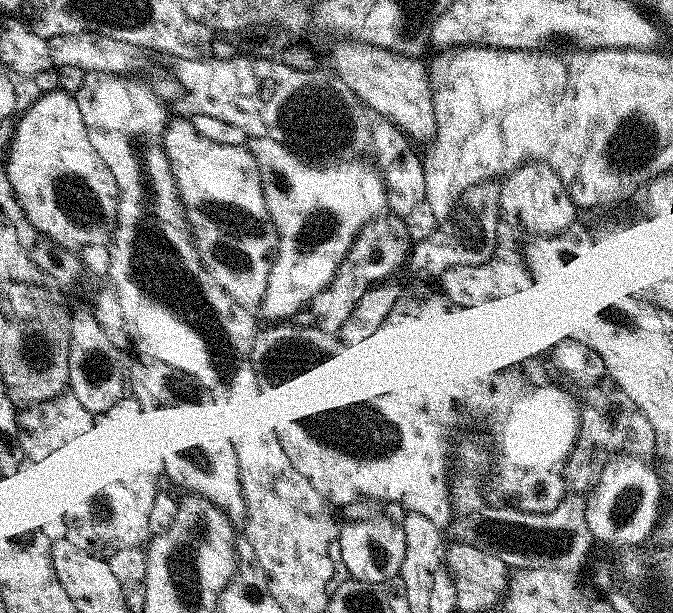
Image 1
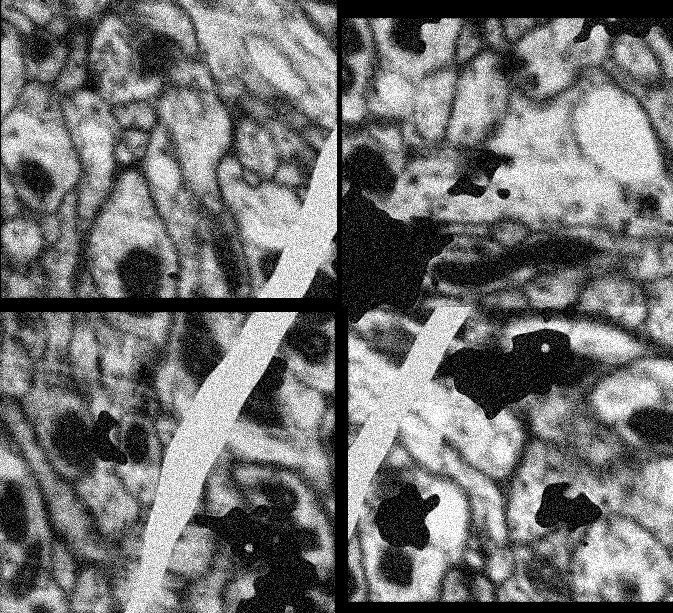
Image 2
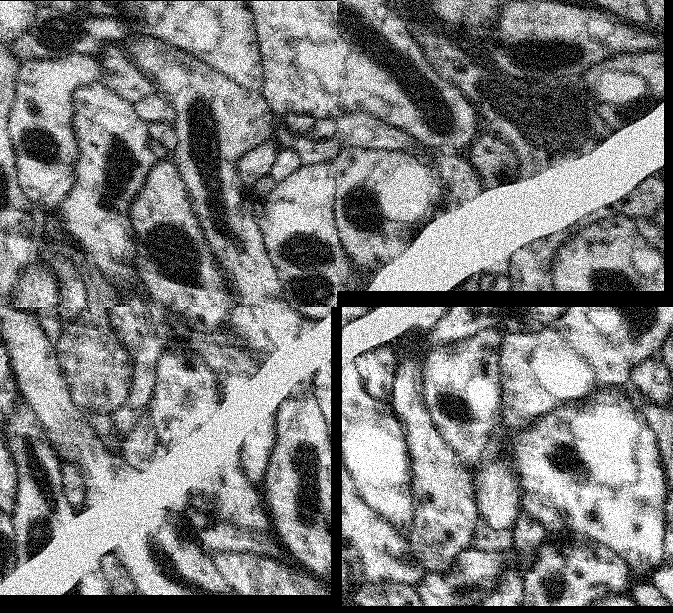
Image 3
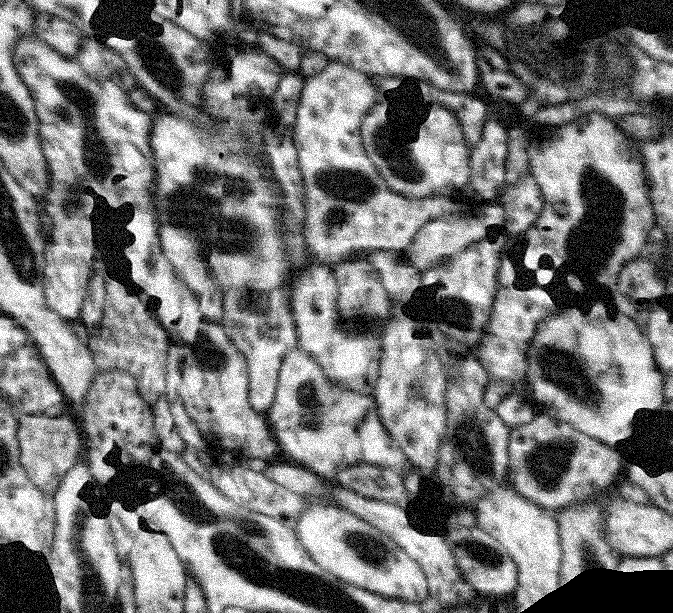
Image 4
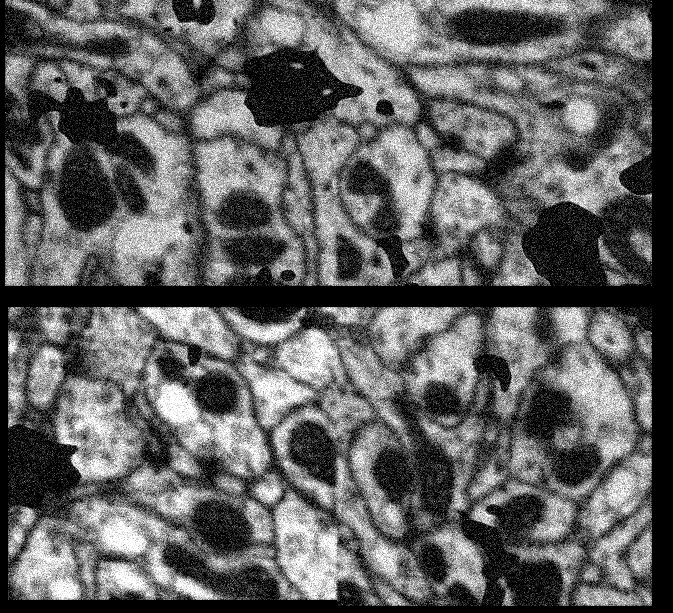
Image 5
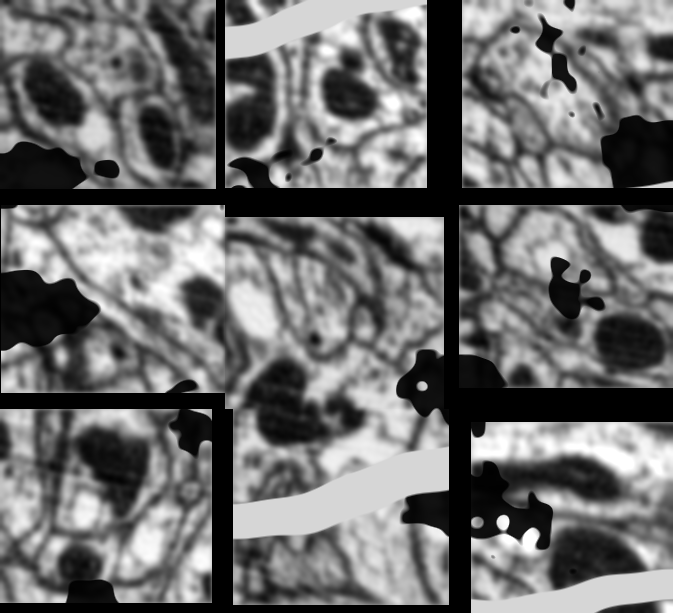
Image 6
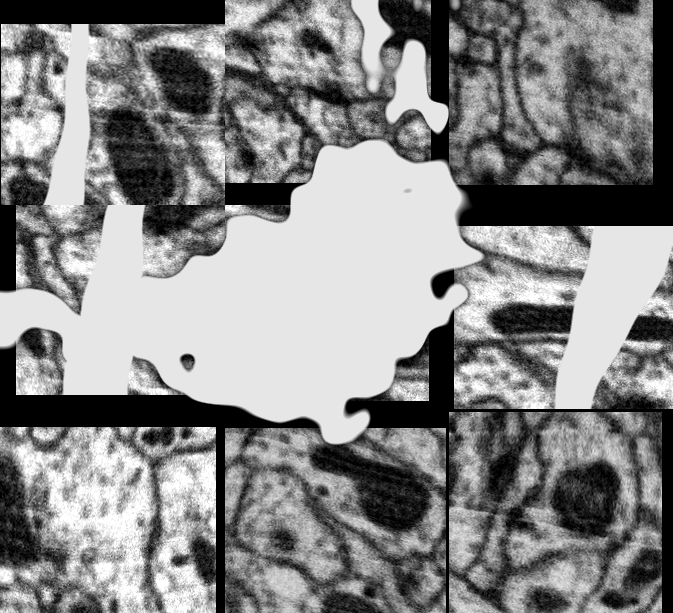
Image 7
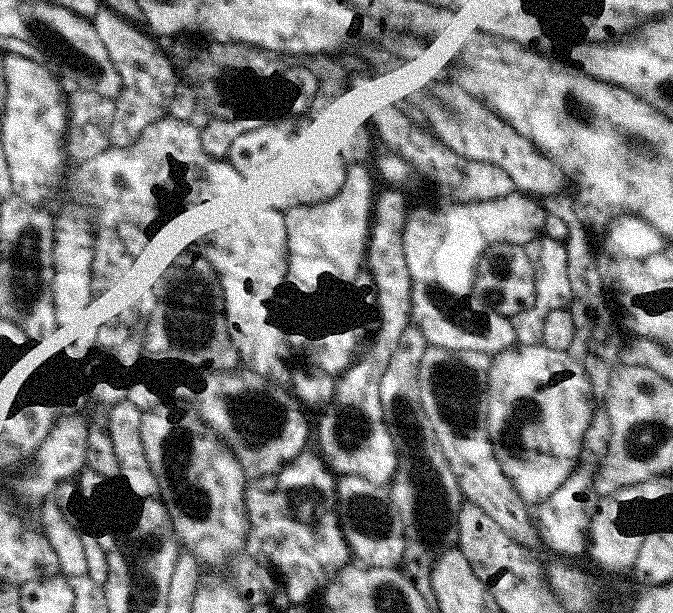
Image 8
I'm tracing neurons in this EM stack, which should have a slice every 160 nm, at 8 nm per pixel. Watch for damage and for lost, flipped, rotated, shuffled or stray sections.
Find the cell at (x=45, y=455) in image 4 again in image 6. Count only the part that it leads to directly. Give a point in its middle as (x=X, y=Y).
(x=479, y=245)

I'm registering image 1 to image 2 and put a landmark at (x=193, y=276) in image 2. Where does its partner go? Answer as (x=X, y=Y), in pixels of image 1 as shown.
(x=142, y=204)

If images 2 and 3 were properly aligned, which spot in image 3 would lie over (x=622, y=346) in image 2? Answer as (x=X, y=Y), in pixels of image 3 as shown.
(x=574, y=33)

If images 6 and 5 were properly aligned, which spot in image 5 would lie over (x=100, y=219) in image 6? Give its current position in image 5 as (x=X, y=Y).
(x=538, y=160)

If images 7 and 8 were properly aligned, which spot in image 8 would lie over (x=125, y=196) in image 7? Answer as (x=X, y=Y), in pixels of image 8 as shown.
(x=408, y=506)

